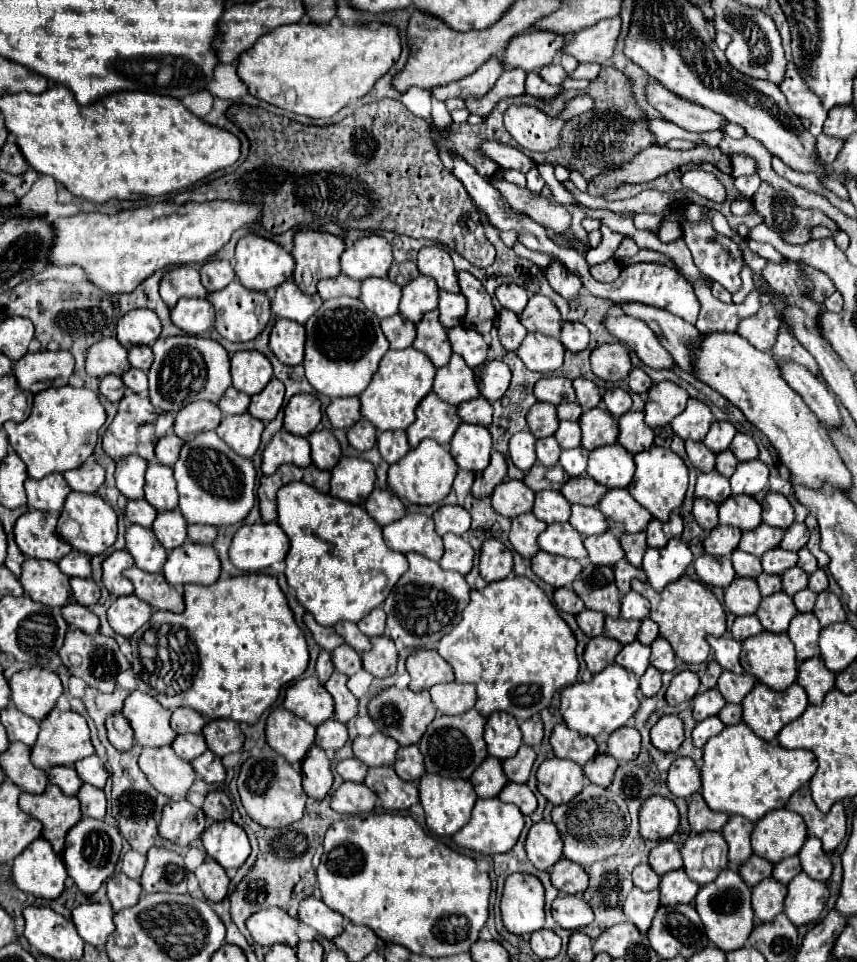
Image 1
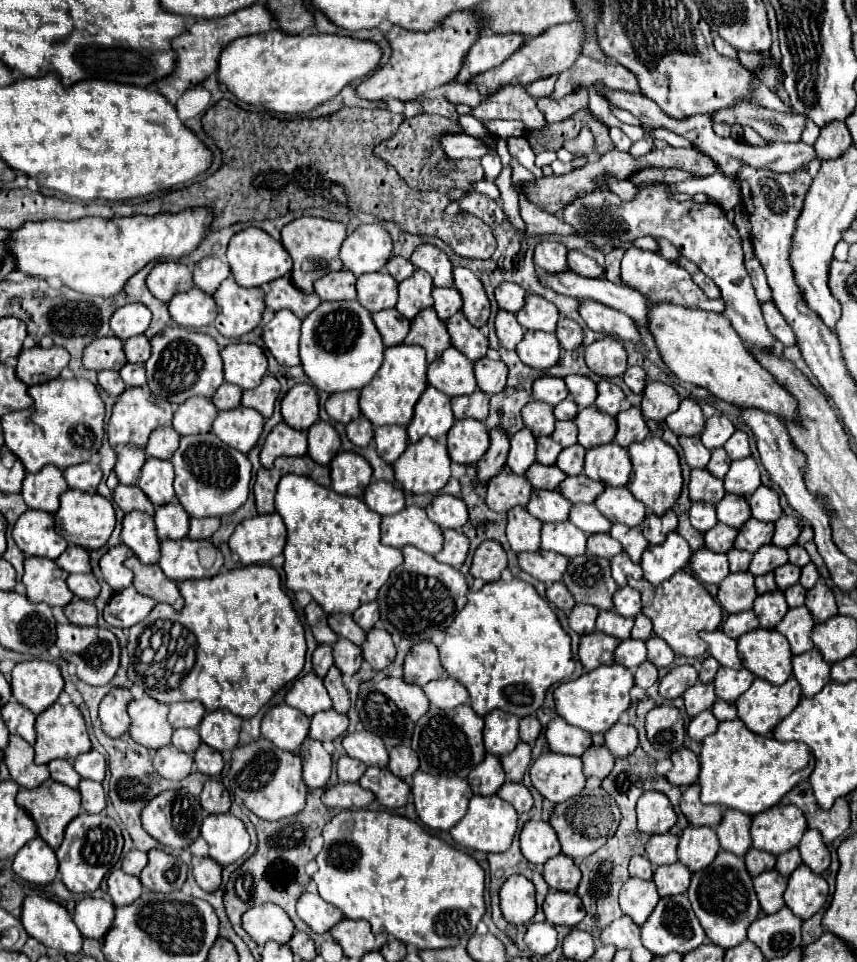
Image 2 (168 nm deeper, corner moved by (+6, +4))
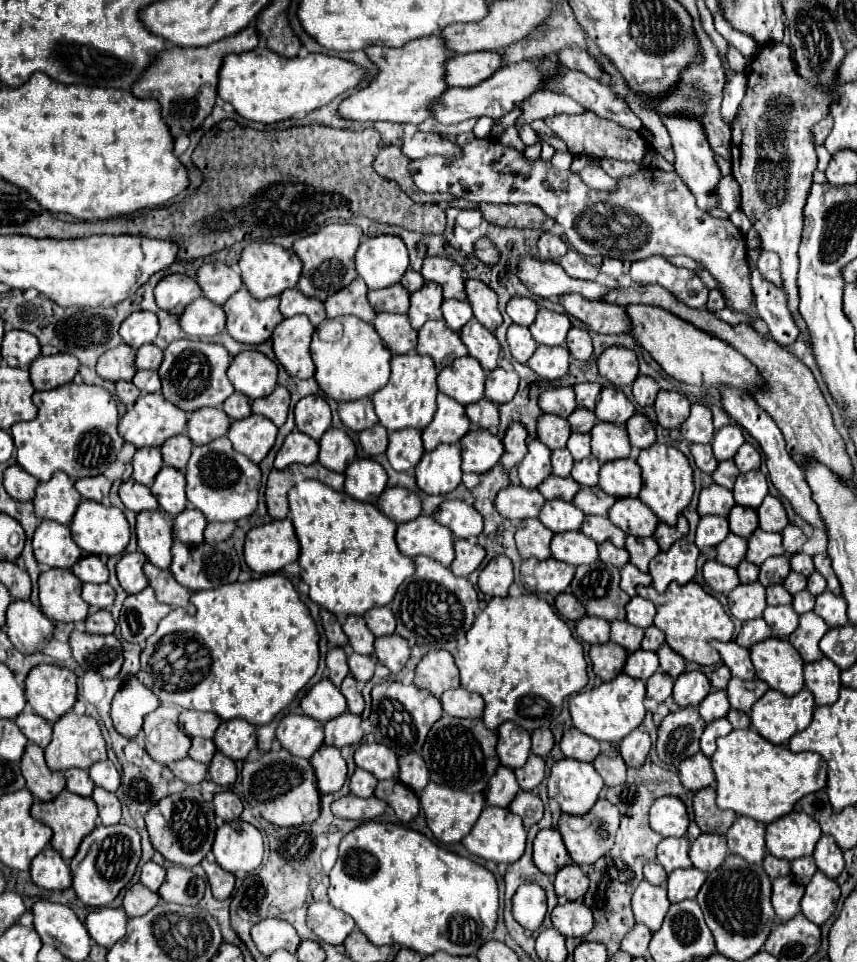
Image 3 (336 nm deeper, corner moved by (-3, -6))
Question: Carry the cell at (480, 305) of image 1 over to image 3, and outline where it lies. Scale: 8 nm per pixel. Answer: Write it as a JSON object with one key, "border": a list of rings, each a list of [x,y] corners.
{"border":[[[466,279],[466,295],[480,325],[484,325],[488,331],[494,331],[502,325],[496,293],[486,283],[482,283],[480,279]]]}

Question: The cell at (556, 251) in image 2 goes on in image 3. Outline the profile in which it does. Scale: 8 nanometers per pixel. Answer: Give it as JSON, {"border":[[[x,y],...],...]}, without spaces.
{"border":[[[544,233],[538,241],[538,249],[540,249],[540,261],[554,261],[556,257],[562,257],[568,251],[566,243],[554,233]]]}

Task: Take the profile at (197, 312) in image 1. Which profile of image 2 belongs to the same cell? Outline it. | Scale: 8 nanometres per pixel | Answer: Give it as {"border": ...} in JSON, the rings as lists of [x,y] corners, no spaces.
{"border":[[[193,287],[171,299],[169,313],[177,325],[203,327],[203,325],[211,325],[215,321],[217,305],[211,295]]]}

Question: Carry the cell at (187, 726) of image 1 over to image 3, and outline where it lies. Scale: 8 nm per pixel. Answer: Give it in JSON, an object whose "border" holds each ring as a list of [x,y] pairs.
{"border":[[[182,711],[180,713],[180,725],[184,733],[194,739],[194,737],[212,737],[216,727],[220,725],[220,717],[214,713],[200,713],[200,711]]]}

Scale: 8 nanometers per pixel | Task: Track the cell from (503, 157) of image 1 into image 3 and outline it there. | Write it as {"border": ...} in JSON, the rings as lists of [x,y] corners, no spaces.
{"border":[[[416,131],[414,135],[402,135],[402,151],[410,159],[420,159],[428,155],[456,155],[460,153],[460,145],[438,133]]]}

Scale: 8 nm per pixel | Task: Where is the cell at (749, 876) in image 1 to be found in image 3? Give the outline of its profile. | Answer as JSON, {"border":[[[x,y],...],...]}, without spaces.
{"border":[[[766,855],[766,857],[764,857],[764,871],[768,873],[770,879],[790,875],[790,861],[784,861],[784,859],[778,859],[778,857],[772,857],[772,855]]]}

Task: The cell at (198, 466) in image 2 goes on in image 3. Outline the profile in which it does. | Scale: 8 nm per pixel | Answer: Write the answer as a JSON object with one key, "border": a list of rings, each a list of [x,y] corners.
{"border":[[[228,437],[214,439],[208,445],[194,447],[186,465],[186,497],[202,511],[208,523],[240,521],[250,517],[258,505],[260,467],[234,451]]]}

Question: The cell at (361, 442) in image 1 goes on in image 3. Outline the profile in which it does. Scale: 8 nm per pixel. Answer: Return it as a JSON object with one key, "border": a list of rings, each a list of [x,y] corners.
{"border":[[[374,425],[360,433],[360,445],[366,455],[374,457],[386,451],[388,447],[388,431],[382,425]]]}

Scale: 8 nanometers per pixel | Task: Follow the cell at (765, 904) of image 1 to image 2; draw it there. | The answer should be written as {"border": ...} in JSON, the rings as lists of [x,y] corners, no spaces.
{"border":[[[775,869],[773,871],[765,871],[763,875],[757,875],[753,879],[755,893],[757,893],[759,903],[761,903],[761,909],[765,913],[775,913],[781,907],[785,907],[783,891],[787,889],[787,881],[789,879],[783,877],[783,875],[779,875]]]}

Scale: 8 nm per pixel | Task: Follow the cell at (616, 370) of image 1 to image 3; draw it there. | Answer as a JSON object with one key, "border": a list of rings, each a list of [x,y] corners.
{"border":[[[608,347],[596,363],[600,375],[614,385],[632,385],[638,377],[636,353],[626,347]]]}

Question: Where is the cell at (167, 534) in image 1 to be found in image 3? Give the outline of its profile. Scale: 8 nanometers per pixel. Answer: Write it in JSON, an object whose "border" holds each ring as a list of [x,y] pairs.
{"border":[[[188,507],[174,517],[174,537],[184,545],[190,545],[190,547],[200,545],[204,541],[204,535],[202,535],[204,527],[206,527],[206,519],[194,507]]]}

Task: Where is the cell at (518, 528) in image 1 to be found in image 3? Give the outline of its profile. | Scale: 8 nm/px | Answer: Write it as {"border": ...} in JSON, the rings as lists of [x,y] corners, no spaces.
{"border":[[[524,519],[516,531],[516,547],[522,559],[548,559],[552,531],[546,529],[538,519]]]}

